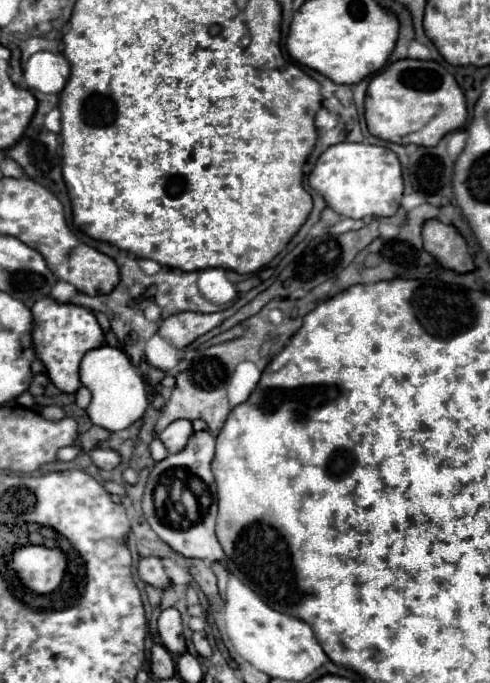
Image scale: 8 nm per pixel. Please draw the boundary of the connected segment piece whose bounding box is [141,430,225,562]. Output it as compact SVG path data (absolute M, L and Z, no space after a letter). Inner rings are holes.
M197 430L191 434L189 442L181 452L169 454L165 460L157 462L147 478L145 494L141 500L143 514L149 522L149 526L155 530L155 534L167 542L175 552L187 556L187 558L199 558L217 562L225 558L225 552L215 536L215 518L217 518L217 488L211 472L211 460L215 454L215 436L211 436L207 430ZM179 480L185 488L189 488L197 500L197 518L189 520L185 514L175 512L173 504L169 502L169 490L171 484Z

